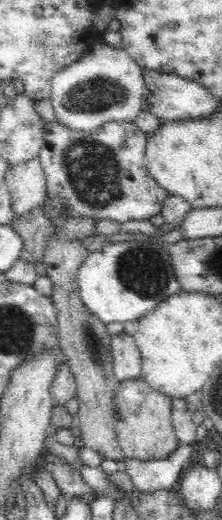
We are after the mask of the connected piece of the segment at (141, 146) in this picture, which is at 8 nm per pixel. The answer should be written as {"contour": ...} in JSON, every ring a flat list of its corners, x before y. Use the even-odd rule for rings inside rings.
{"contour":[[50,119,45,121,44,131,44,145,38,158,46,177,46,201,60,215,69,218,83,215,97,220,110,219,121,224,133,219,145,221,160,213,168,194,148,173,147,134,137,124,129,121,111,122,103,124,103,127,95,131,75,131,55,119]]}

